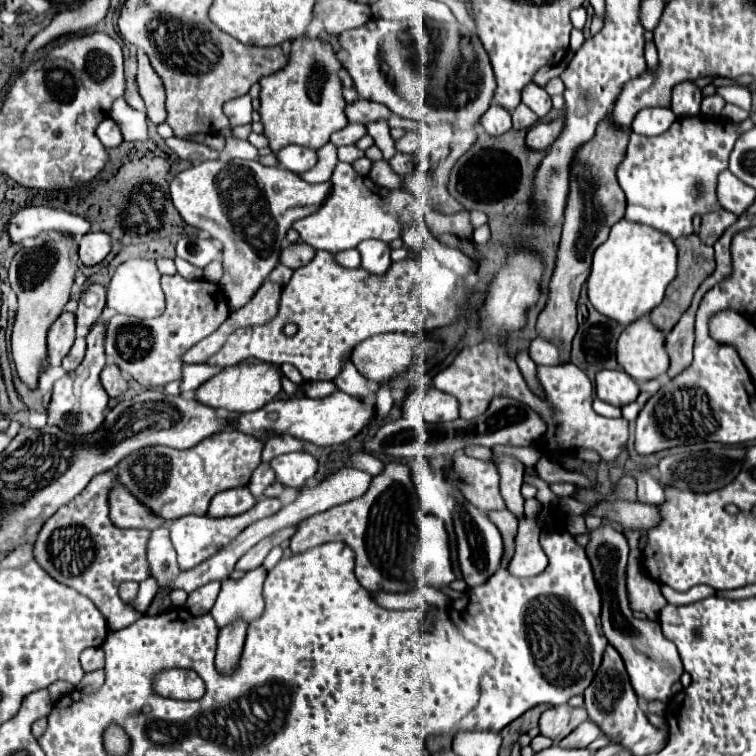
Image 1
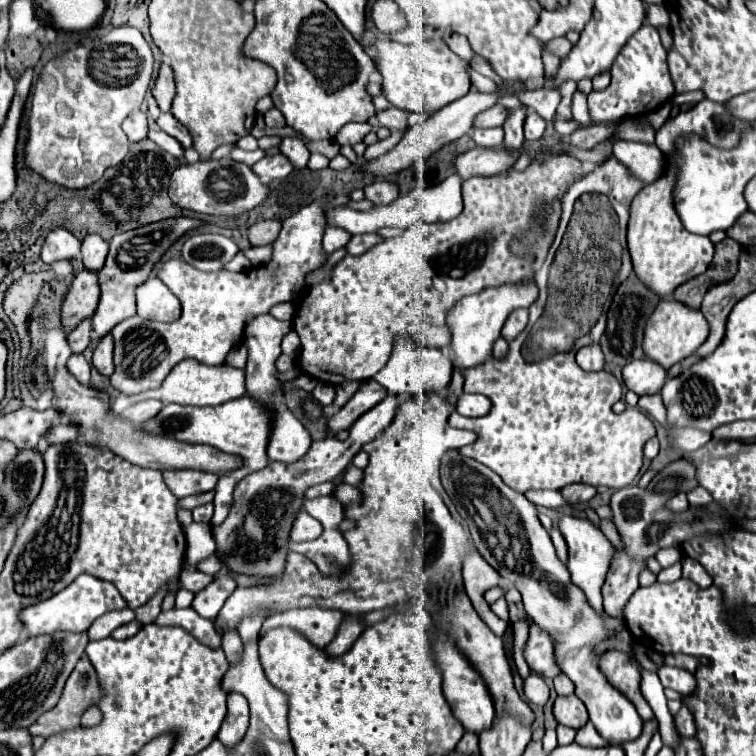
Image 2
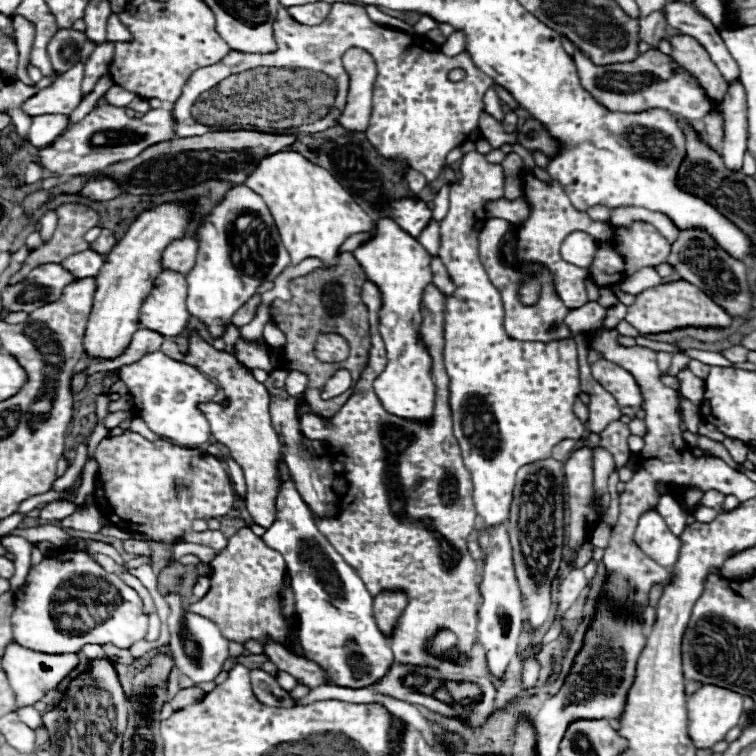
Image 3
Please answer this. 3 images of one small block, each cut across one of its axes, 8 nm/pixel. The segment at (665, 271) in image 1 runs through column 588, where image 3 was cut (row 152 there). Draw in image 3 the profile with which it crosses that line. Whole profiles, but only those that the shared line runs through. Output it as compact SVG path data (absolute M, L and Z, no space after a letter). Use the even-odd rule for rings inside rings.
M280 150L266 156L266 160L260 160L256 172L252 172L244 184L260 194L268 204L292 264L298 264L308 256L316 256L324 260L326 266L334 266L338 246L348 236L374 228L374 222L354 202L344 186L326 168L312 164L300 152Z

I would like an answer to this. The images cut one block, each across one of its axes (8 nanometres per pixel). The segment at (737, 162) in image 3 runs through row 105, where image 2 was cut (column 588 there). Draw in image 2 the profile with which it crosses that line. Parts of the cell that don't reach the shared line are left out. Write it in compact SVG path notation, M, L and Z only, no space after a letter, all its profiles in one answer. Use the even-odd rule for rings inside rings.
M590 722L578 730L576 742L578 742L580 746L594 746L594 748L608 744L608 740L602 740L602 736L596 732L594 724L590 724Z

